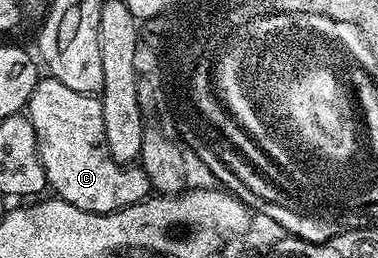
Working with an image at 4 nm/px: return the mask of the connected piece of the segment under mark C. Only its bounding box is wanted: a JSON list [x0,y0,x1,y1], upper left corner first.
[25,76,152,214]

